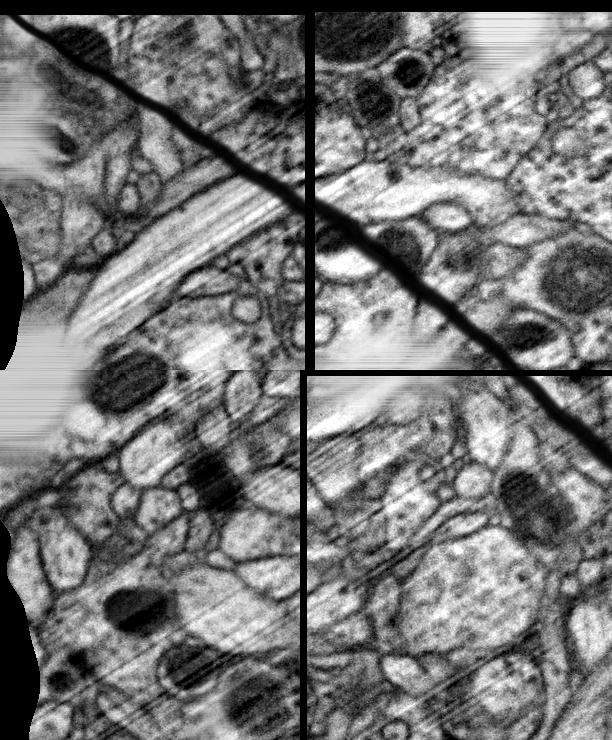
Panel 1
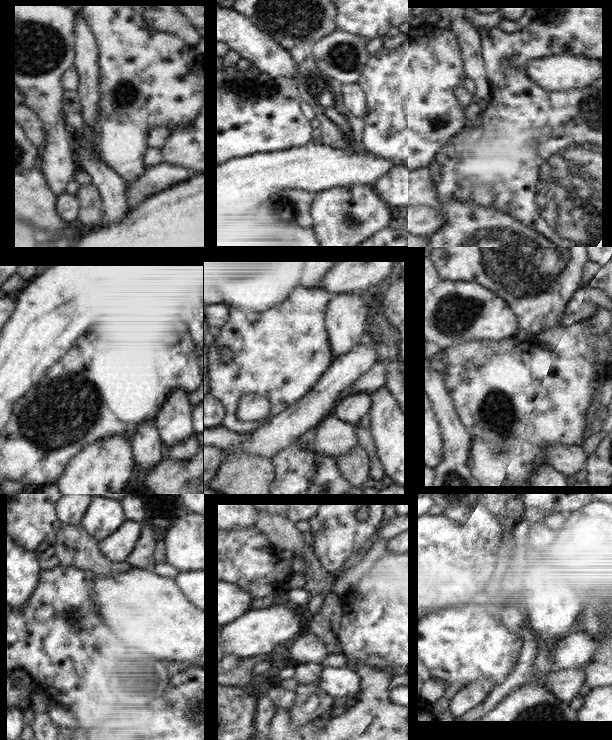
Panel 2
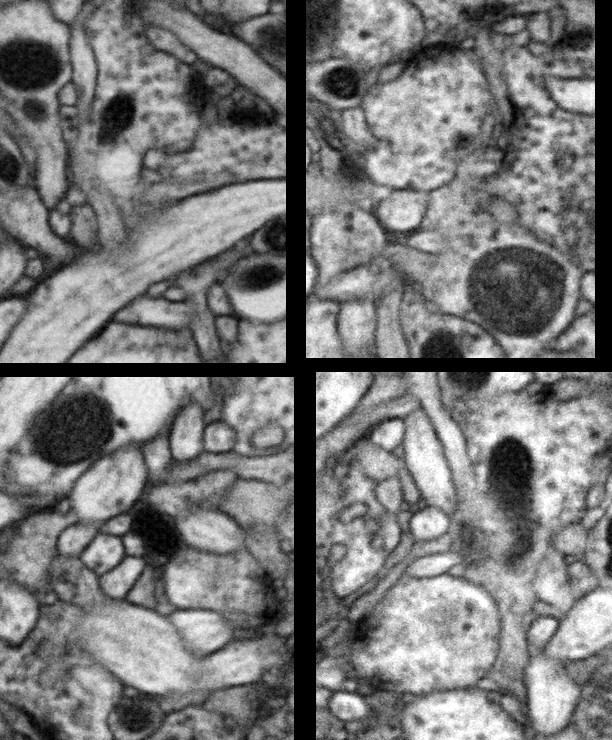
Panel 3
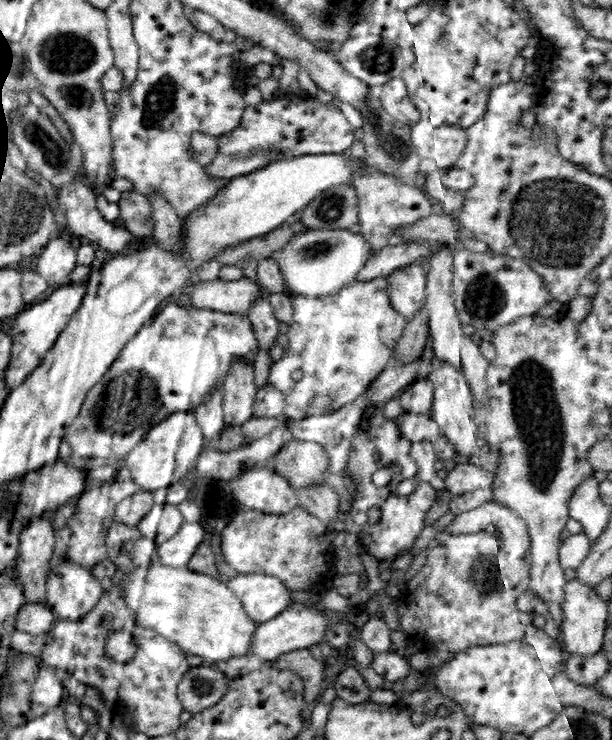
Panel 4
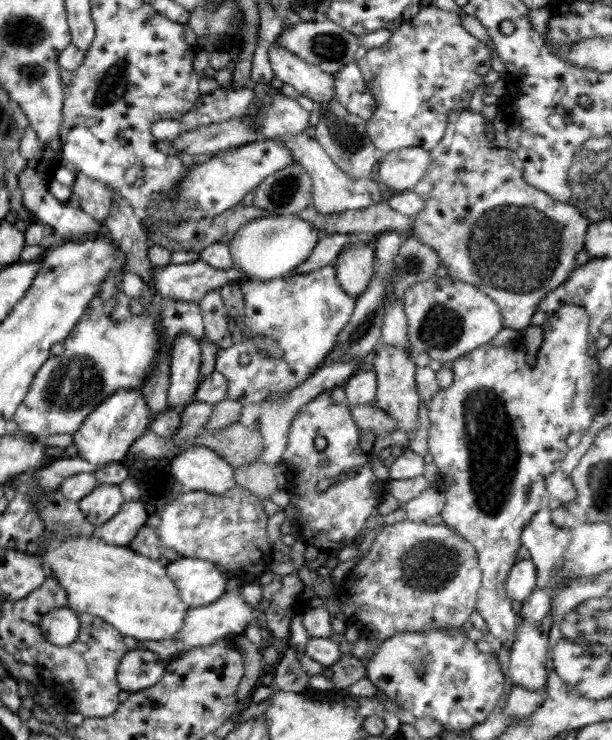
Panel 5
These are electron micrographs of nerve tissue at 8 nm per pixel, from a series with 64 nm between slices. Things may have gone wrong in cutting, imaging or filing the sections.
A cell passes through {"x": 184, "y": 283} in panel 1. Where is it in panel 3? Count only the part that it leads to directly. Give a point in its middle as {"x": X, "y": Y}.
{"x": 153, "y": 312}

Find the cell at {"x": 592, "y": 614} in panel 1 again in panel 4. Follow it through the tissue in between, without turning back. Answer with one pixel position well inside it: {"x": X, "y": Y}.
{"x": 584, "y": 623}

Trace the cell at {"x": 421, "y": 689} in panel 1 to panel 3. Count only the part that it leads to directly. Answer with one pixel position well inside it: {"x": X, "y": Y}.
{"x": 345, "y": 706}

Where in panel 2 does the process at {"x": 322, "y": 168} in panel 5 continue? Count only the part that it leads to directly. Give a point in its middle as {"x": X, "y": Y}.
{"x": 342, "y": 217}

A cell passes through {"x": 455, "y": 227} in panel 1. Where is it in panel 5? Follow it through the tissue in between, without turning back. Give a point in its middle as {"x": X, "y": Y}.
{"x": 401, "y": 169}

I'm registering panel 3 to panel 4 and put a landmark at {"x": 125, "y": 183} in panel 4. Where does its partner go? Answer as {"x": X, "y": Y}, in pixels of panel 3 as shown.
{"x": 77, "y": 198}

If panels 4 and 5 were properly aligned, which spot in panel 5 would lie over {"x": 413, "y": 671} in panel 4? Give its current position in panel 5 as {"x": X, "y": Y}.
{"x": 351, "y": 659}

